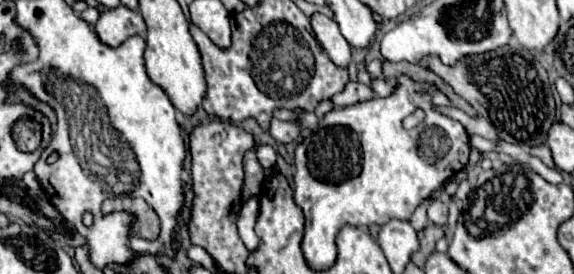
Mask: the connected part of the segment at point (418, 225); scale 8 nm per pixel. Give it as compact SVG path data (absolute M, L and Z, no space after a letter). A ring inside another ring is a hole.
M424 200L424 202L416 208L416 212L412 214L412 218L410 218L412 228L416 228L416 230L424 230L424 228L428 226L428 216L426 216L426 208L428 208L428 204L430 204L430 200Z

